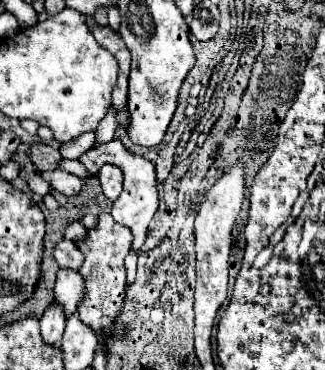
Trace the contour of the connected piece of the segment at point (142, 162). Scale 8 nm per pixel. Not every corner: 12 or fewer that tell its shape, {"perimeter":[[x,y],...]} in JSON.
{"perimeter":[[121,140],[79,156],[87,172],[105,162],[123,170],[123,188],[111,208],[131,228],[139,252],[159,206],[155,166],[129,154]]}

